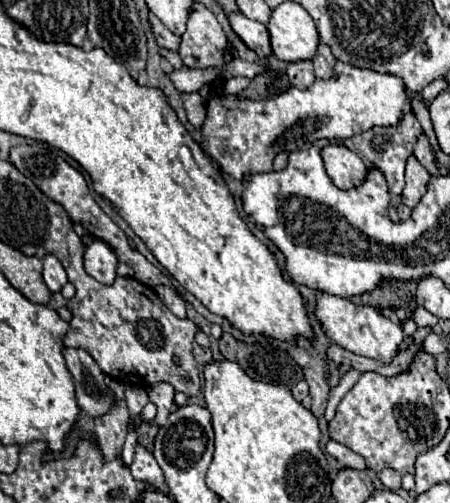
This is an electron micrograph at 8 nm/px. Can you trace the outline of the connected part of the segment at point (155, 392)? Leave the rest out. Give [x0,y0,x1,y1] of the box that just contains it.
[149,384,175,428]

